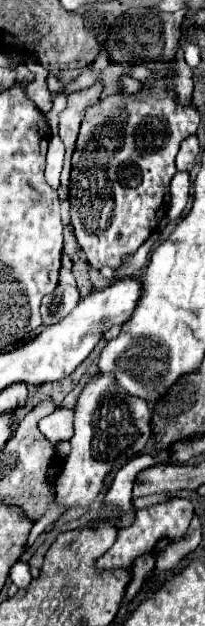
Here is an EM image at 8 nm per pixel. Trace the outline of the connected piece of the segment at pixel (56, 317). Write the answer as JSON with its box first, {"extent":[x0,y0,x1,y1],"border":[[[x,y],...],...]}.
{"extent":[41,284,79,326],"border":[[[59,284],[55,292],[47,294],[41,302],[41,316],[45,326],[53,326],[61,322],[79,302],[79,290],[75,286]]]}

